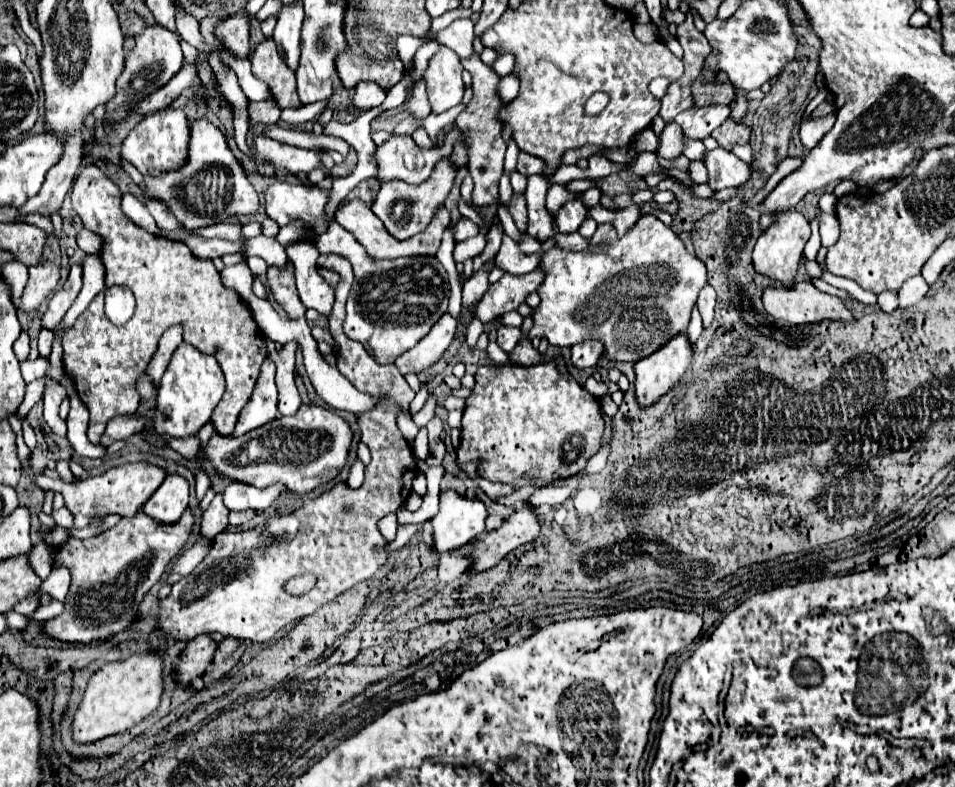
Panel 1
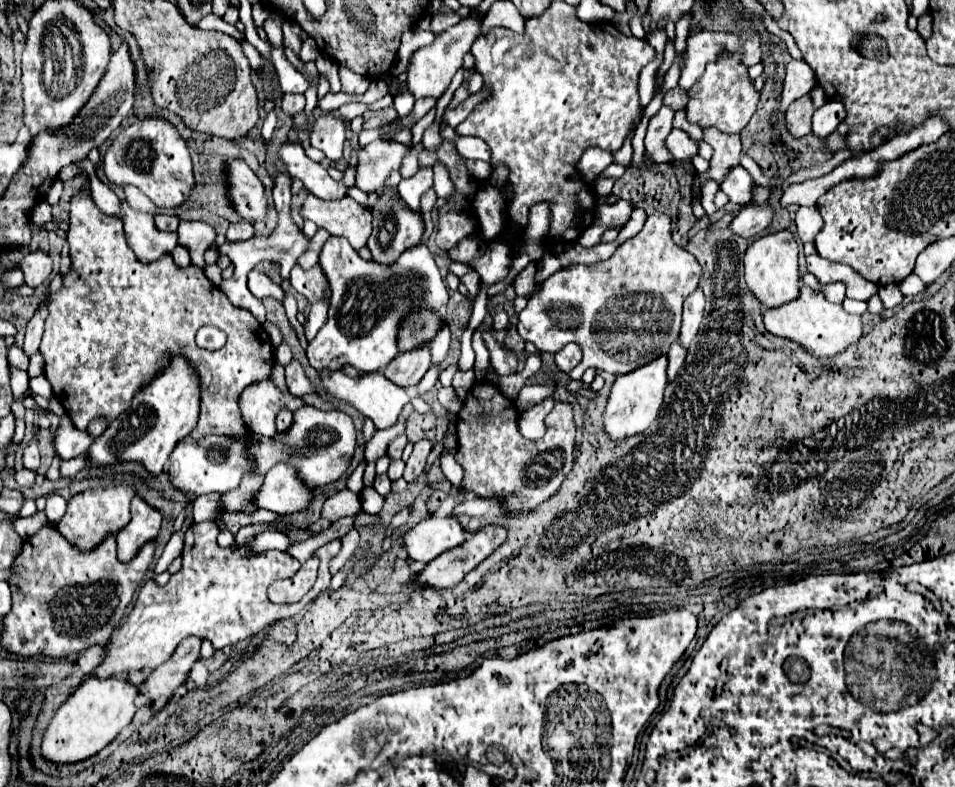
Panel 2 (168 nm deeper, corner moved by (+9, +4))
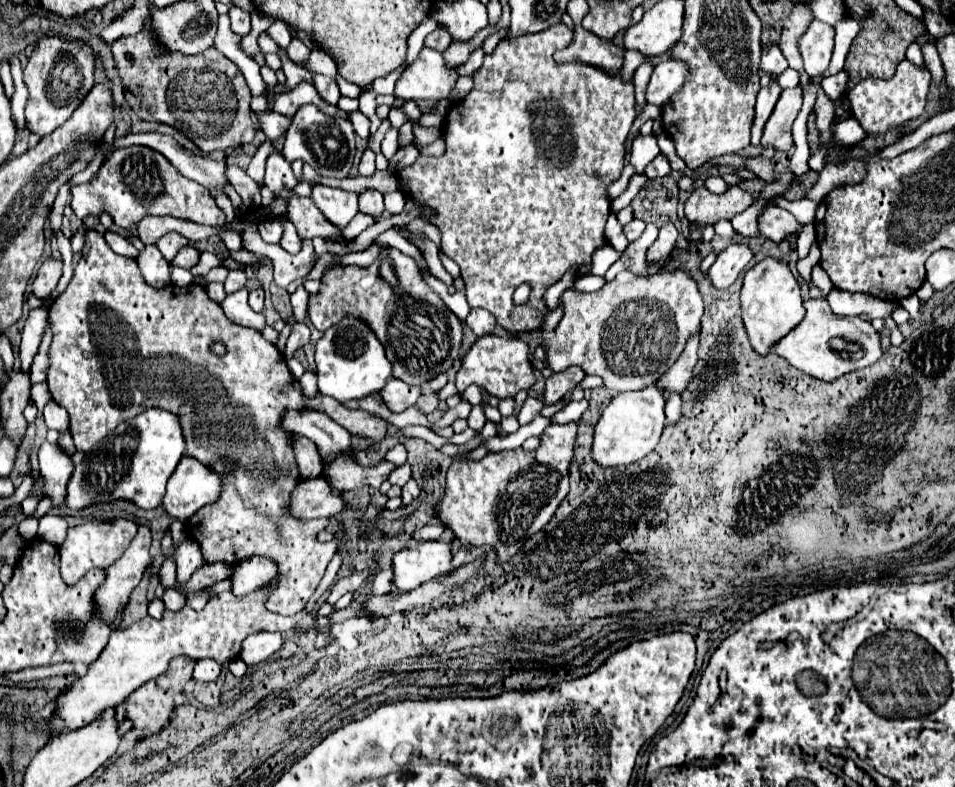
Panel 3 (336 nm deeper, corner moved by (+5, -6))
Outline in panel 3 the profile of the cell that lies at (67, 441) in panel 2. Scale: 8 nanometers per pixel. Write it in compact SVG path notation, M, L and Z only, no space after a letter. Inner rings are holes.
M46 441L40 446L38 460L40 460L40 474L46 480L46 496L54 500L52 506L58 506L64 500L68 480L72 478L74 472L72 456L66 454L58 444Z

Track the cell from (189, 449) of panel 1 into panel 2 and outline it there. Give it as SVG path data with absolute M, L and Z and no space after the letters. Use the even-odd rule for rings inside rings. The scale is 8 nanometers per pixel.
M304 406L304 410L296 410L292 428L286 434L278 434L276 438L260 438L258 434L250 434L250 442L240 442L236 438L224 436L206 436L200 440L188 436L172 452L166 472L170 484L180 490L190 502L202 494L234 490L246 470L254 468L256 472L266 474L278 462L296 466L302 482L314 488L338 480L350 466L354 450L356 430L348 414L338 410L322 412L314 406Z

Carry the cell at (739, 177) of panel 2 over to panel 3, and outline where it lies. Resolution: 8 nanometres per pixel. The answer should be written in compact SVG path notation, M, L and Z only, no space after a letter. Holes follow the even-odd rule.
M770 200L764 204L758 218L758 230L764 238L780 242L784 238L790 238L790 234L798 234L800 228L802 224L788 210L780 208Z

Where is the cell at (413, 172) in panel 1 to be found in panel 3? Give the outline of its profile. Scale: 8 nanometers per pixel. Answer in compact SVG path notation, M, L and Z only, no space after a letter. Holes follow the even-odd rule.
M364 190L360 194L360 212L364 214L372 214L372 216L380 216L384 212L384 200L382 200L382 192L378 190Z

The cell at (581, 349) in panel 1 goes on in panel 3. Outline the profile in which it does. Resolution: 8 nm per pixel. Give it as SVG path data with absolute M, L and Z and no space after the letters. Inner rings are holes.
M572 366L572 368L566 368L564 372L554 372L554 374L550 374L548 378L546 378L546 388L544 388L544 402L546 404L556 404L558 400L562 400L564 398L564 394L570 390L570 388L574 388L580 380L584 378L584 372L582 372L582 368L576 368L576 366Z

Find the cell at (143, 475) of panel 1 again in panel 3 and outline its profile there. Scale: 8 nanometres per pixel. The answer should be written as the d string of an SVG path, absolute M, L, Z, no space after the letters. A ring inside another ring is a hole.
M114 518L114 520L88 520L80 526L74 526L68 530L66 540L60 546L60 558L62 558L62 578L66 584L76 584L88 570L92 568L108 568L114 564L124 550L130 546L132 538L136 536L136 524L126 518Z

